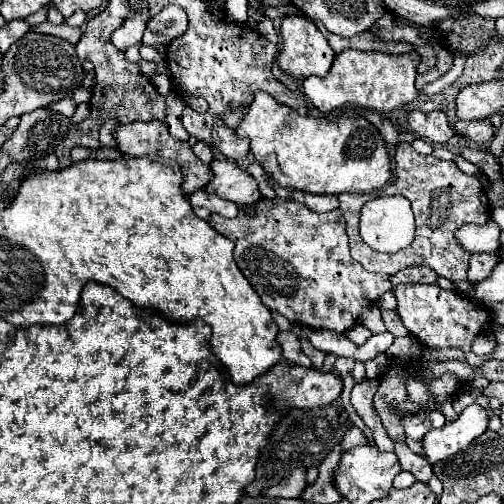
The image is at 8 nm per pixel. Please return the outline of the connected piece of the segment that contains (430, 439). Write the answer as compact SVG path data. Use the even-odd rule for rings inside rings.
M472 403L458 415L456 421L446 423L446 427L442 429L426 433L422 445L428 461L434 465L440 459L452 457L460 449L466 449L472 443L472 439L480 437L488 429L488 421L488 411L482 405Z

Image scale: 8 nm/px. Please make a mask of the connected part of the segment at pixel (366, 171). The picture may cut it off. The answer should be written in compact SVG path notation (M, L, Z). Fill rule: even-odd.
M258 91L258 95L254 95L248 115L238 125L236 135L250 139L250 151L256 157L256 161L284 188L300 189L316 195L340 195L350 191L368 193L380 189L390 179L390 157L384 139L380 137L378 129L354 109L330 113L326 117L302 117L292 107L278 103L270 93Z

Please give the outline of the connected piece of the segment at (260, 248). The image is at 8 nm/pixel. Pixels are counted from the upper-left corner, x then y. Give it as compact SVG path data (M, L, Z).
M280 197L260 199L258 203L254 203L254 207L248 209L250 213L238 213L234 219L226 219L214 213L210 215L208 223L220 235L234 241L236 265L240 267L242 275L250 281L250 285L256 289L262 303L270 311L284 315L290 323L302 323L314 329L332 329L336 333L344 333L356 323L362 309L370 307L378 297L392 289L388 275L370 273L350 257L346 223L338 209L328 213L316 213L308 209L304 203L284 201Z

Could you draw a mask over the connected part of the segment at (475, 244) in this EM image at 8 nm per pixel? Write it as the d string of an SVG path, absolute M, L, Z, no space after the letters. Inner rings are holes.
M488 219L486 225L476 225L476 223L462 225L456 231L456 239L468 253L478 253L478 251L496 253L500 247L500 231L502 229L498 227L498 223Z

